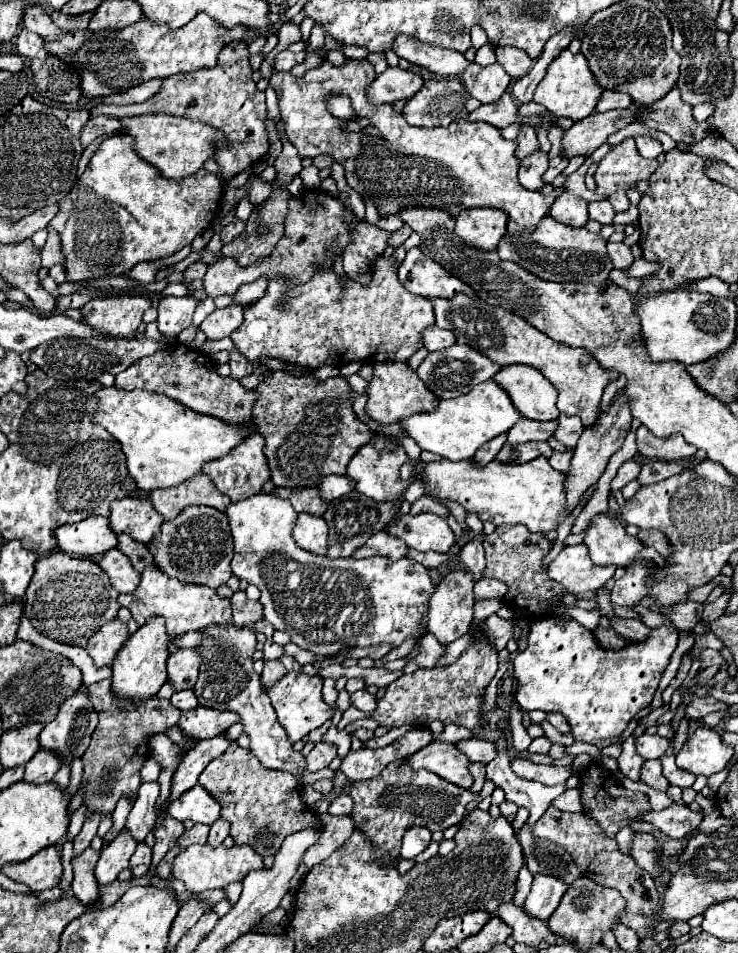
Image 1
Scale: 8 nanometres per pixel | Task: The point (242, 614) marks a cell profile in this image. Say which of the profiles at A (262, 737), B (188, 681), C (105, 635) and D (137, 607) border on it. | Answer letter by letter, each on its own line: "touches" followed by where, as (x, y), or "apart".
A: touches (241, 627)
B: apart
C: apart
D: touches (231, 610)

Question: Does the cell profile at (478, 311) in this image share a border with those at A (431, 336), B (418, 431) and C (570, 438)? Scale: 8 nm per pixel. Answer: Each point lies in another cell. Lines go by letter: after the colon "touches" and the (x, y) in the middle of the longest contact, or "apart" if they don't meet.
A: touches (447, 329)
B: apart
C: touches (574, 415)

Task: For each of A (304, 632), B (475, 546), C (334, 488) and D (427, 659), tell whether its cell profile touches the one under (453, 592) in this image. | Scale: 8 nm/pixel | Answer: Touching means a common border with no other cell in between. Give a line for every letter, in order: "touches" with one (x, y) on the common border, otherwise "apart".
A: touches (430, 598)
B: touches (469, 574)
C: apart
D: touches (436, 638)

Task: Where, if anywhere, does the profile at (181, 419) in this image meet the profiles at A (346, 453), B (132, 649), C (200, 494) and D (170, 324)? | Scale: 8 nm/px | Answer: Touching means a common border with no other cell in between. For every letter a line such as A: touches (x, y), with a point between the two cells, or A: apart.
A: touches (255, 422)
B: apart
C: touches (175, 485)
D: apart

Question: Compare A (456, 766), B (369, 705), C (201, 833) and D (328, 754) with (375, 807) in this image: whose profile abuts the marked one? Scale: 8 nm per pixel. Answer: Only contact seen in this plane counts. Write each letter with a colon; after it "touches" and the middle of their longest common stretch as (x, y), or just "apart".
A: touches (436, 775)
B: apart
C: apart
D: apart

